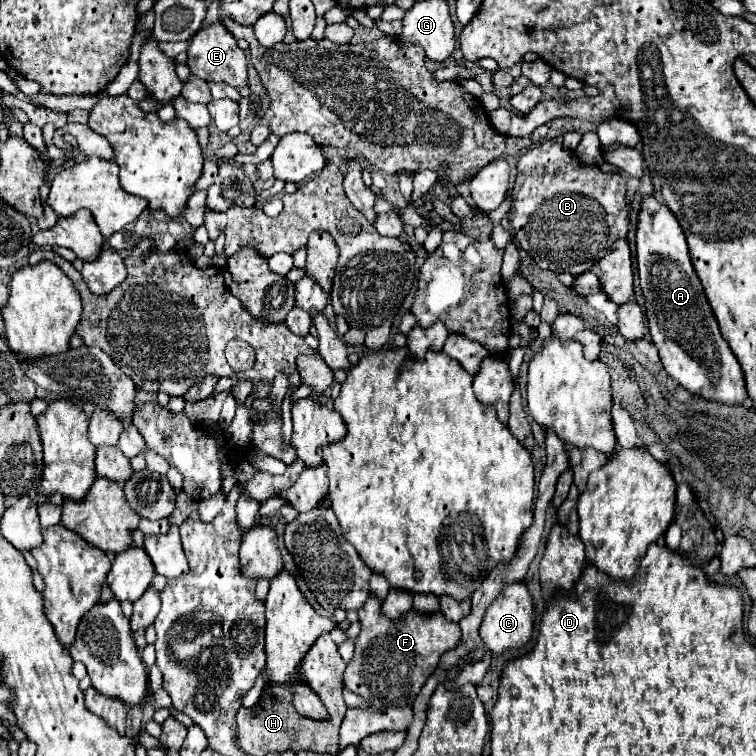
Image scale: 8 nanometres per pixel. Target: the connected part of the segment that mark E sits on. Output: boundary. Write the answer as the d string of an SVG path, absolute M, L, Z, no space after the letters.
M211 24L207 28L201 28L191 40L187 48L187 66L193 76L205 80L205 82L215 82L215 84L229 84L233 88L247 86L247 60L245 52L237 46L237 40L233 34L221 24Z

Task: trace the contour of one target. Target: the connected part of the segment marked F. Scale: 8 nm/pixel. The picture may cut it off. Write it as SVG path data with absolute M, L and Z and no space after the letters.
M373 594L367 598L365 606L359 610L359 622L361 622L363 630L361 630L359 638L355 640L355 658L351 660L351 664L345 670L345 684L351 692L367 698L371 702L371 706L365 710L359 710L359 708L347 710L341 730L339 730L339 752L345 750L347 746L359 746L365 736L371 736L375 732L407 730L407 726L413 720L413 700L417 698L421 686L435 672L439 658L447 650L455 648L461 638L459 626L445 620L445 616L441 612L437 612L433 616L421 616L415 610L411 610L403 620L389 620L381 612L381 600L377 600Z

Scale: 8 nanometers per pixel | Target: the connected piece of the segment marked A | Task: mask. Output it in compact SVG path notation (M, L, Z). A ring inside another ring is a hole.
M643 196L635 236L637 272L645 298L647 326L653 344L659 348L665 370L685 390L705 394L707 400L743 404L747 398L743 370L719 332L677 218L655 196Z

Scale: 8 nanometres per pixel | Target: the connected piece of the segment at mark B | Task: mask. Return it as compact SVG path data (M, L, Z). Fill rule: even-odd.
M561 136L541 142L539 146L521 154L517 162L517 178L513 186L513 204L507 212L507 220L515 230L519 246L537 262L539 268L553 272L569 272L579 276L593 268L597 260L609 252L615 240L627 236L629 216L625 198L625 180L615 172L601 172L599 166L583 164L575 152L565 150Z

